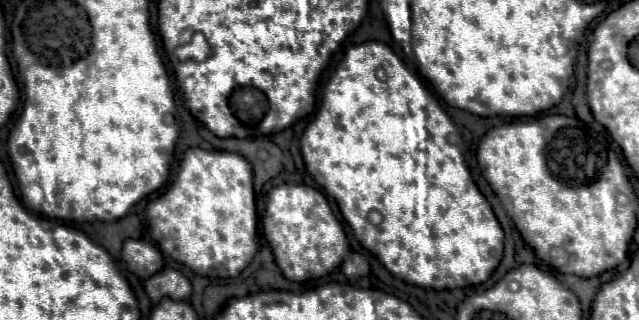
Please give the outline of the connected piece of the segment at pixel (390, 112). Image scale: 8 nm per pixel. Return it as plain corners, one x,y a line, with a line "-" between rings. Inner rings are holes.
368,41
368,43
358,44
356,47
350,47
344,53
344,59
338,63
328,85
324,87
322,107
320,107
316,119
304,131
302,157
304,157
308,173
314,177
317,186
323,190
326,197
332,197
338,203
338,209
340,209
342,217
346,219
346,223
352,227
354,237
362,243
364,249
374,253
380,259
380,263
394,277
398,277
406,283
414,283
418,287
428,287
428,289
456,289
456,287
466,287
466,285
478,285
478,283
484,283
490,277
490,273
498,267
498,263
502,259
502,251
504,251
504,233
502,233
502,227
500,227
492,207
488,205
488,201
484,199
484,195
478,191
478,187
474,185
474,181
470,177
470,171
464,163
464,157
462,157
457,143
459,142
459,132
456,125
440,103
436,101
436,97
432,93
430,95
428,93
430,91
423,80
415,72
404,67
404,63
394,55
394,51
388,45
378,43
378,41
-
370,213
376,223
372,223
368,219

